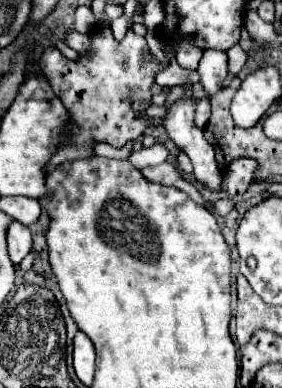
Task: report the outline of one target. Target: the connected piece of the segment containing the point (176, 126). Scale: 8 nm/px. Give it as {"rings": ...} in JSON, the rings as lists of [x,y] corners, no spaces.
{"rings":[[[188,97],[176,101],[166,115],[164,127],[178,149],[190,157],[196,181],[206,189],[220,189],[222,175],[216,167],[214,149],[204,139],[202,129],[194,125],[194,99]]]}

